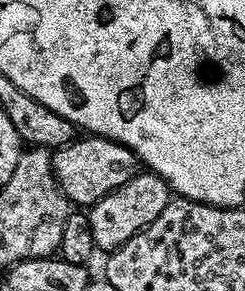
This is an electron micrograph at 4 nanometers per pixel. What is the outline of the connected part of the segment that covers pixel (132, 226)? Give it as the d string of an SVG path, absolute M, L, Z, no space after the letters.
M149 171L138 172L135 177L128 179L128 183L124 183L124 187L116 187L116 191L104 195L104 199L88 209L95 250L113 251L128 243L132 235L148 227L148 223L152 223L152 219L156 219L156 215L160 215L160 211L168 207L171 196L172 190L167 181L158 173Z

